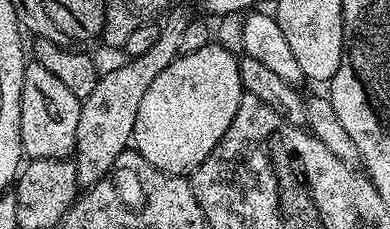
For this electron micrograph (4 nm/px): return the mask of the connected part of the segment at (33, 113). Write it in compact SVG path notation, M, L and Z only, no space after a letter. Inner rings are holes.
M34 61L28 62L23 68L21 81L21 145L23 154L32 159L71 159L75 154L77 141L77 121L81 121L81 100L58 78L45 69L45 65Z

